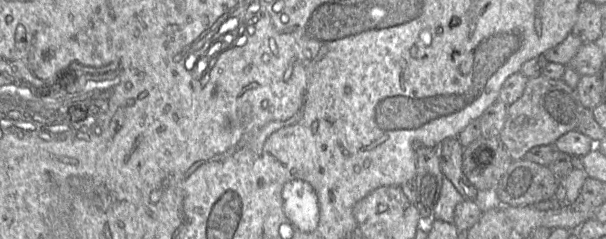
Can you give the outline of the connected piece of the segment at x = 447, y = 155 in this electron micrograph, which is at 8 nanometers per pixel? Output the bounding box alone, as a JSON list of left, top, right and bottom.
[434,138,483,200]

